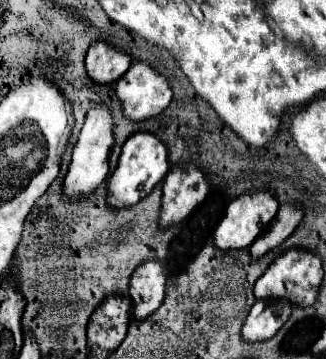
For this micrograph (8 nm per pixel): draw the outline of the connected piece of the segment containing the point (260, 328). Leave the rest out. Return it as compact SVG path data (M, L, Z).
M259 299L241 329L241 337L247 343L257 343L257 341L267 341L271 339L283 323L289 319L293 307L287 307L287 303L267 303L265 299Z

